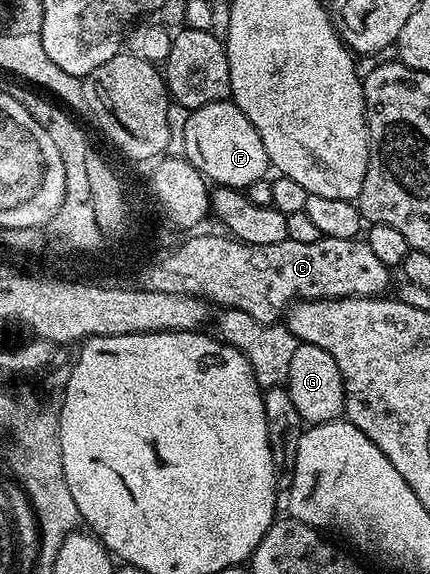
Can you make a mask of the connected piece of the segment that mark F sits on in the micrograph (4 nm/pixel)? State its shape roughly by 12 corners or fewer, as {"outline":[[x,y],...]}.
{"outline":[[234,101],[186,117],[182,154],[220,187],[268,174],[265,145]]}

